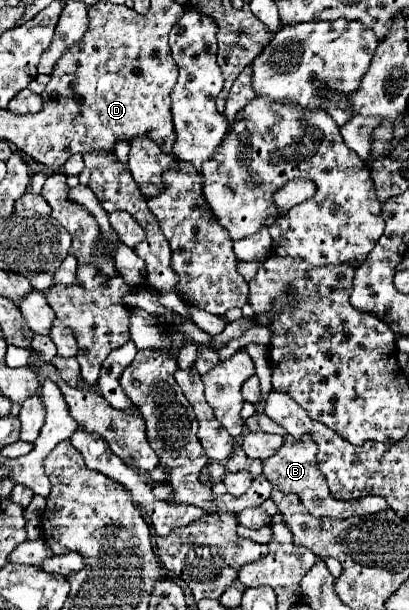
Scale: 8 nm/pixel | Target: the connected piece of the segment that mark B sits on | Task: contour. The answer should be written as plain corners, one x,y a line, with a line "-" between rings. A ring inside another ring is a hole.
289,435
283,437
283,445
281,449
277,449
277,453
269,459
263,461
263,475
273,483
279,485
281,491
285,493
297,493
303,501
303,505
307,507
309,513
313,513
313,517
331,517
331,519
345,519
351,515
371,515
371,513
379,513
387,509
387,503
383,497
377,495
369,495
363,499
355,499
355,501
337,501
331,497
329,487
325,477
319,473
317,469
317,461
315,461
315,453
317,447
309,437
303,439
293,439

